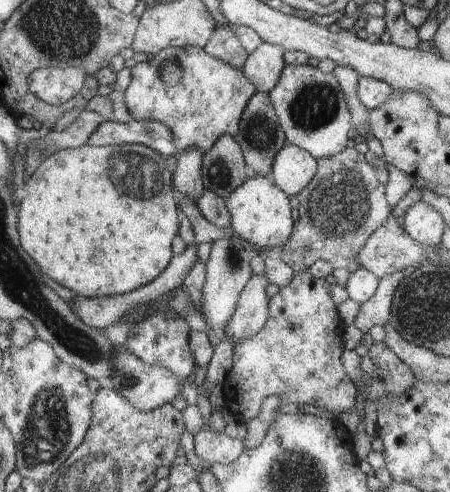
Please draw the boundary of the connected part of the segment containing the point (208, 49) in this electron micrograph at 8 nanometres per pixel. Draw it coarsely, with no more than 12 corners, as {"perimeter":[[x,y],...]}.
{"perimeter":[[217,26],[205,44],[211,57],[241,70],[249,53],[237,27]]}

